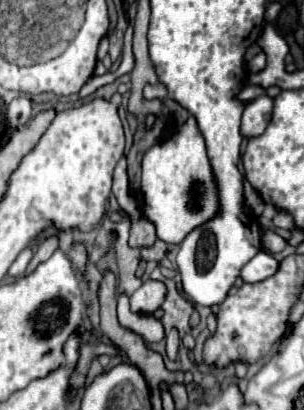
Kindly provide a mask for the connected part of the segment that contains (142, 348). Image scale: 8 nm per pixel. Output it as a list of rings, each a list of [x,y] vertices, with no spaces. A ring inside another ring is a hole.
[[[105,272],[105,276],[103,276],[101,288],[99,288],[99,302],[101,302],[101,330],[103,330],[103,334],[105,334],[113,344],[117,344],[117,346],[127,354],[127,358],[143,372],[143,376],[147,378],[149,386],[151,386],[151,388],[157,388],[157,386],[161,386],[161,384],[167,384],[167,386],[175,384],[175,374],[173,374],[171,370],[167,370],[167,366],[165,366],[165,362],[163,362],[163,356],[161,356],[159,352],[151,350],[151,348],[145,344],[143,336],[139,336],[137,332],[133,332],[133,330],[129,330],[129,328],[125,328],[125,326],[119,324],[119,320],[117,320],[115,274],[113,274],[113,272]]]

